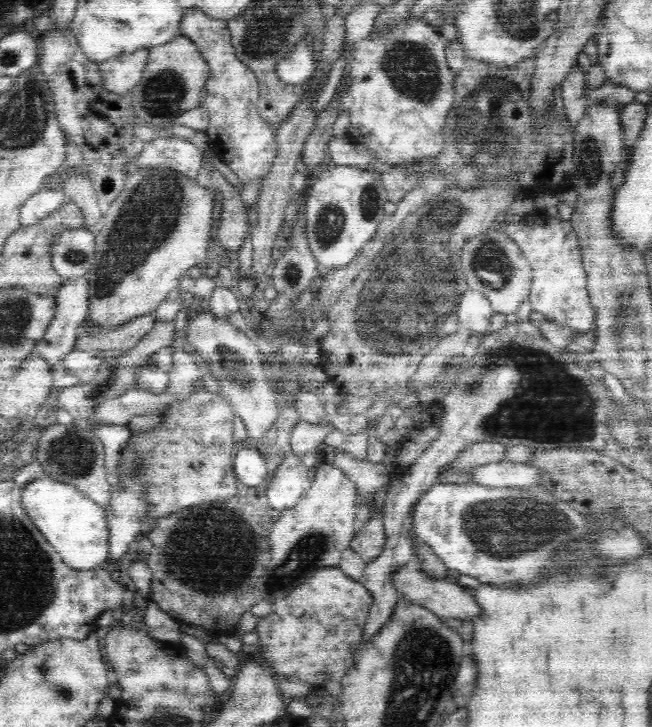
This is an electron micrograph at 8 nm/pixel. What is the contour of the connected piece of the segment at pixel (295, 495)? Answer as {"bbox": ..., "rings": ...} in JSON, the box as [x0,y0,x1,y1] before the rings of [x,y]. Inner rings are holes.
{"bbox":[266,452,311,514],"rings":[[[288,452],[266,486],[269,508],[280,514],[299,504],[304,491],[310,486],[310,480],[311,471],[306,468],[302,459],[293,452]]]}

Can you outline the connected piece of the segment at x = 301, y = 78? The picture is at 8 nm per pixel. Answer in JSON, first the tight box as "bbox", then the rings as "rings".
{"bbox":[275,39,317,84],"rings":[[[306,39],[302,43],[295,44],[292,52],[288,53],[287,57],[280,59],[275,69],[282,82],[302,84],[310,80],[317,67],[312,43],[308,43]]]}

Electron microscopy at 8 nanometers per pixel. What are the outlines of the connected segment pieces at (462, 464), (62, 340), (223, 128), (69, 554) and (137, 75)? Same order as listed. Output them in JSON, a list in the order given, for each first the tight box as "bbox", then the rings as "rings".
[{"bbox":[447,442,506,472],"rings":[[[482,442],[471,444],[460,453],[460,456],[447,464],[447,468],[453,468],[457,472],[468,472],[475,466],[500,462],[505,458],[506,449],[502,443]]]},{"bbox":[33,276,90,368],"rings":[[[85,276],[74,278],[74,280],[64,280],[58,286],[58,291],[54,294],[54,297],[57,304],[56,314],[50,321],[44,338],[39,340],[33,348],[33,353],[44,358],[53,368],[62,364],[64,357],[75,349],[77,329],[87,320],[90,300],[88,279]]]},{"bbox":[178,8,277,185],"rings":[[[192,8],[186,12],[178,32],[179,35],[191,39],[196,48],[199,48],[204,60],[209,64],[210,76],[205,84],[202,108],[206,108],[209,112],[210,122],[205,134],[208,136],[211,152],[236,173],[242,185],[250,184],[254,180],[263,182],[265,176],[269,174],[277,153],[276,137],[274,131],[272,131],[273,125],[259,116],[257,105],[259,101],[259,82],[255,73],[243,62],[240,62],[240,59],[235,55],[230,32],[228,31],[228,22],[212,19],[201,10]]]},{"bbox":[22,478,109,571],"rings":[[[35,478],[27,482],[22,491],[24,512],[44,538],[62,556],[65,564],[79,571],[93,569],[109,558],[109,526],[107,510],[102,509],[72,484],[50,478]]]},{"bbox":[99,48,150,95],"rings":[[[138,48],[130,54],[112,56],[111,59],[99,63],[99,71],[103,87],[108,92],[128,95],[140,82],[150,48]]]}]

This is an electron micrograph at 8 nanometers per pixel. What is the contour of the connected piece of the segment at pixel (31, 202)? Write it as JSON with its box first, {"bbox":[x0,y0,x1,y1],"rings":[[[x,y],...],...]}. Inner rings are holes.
{"bbox":[20,189,65,226],"rings":[[[42,189],[34,193],[20,209],[20,226],[30,226],[30,224],[38,224],[42,218],[46,218],[48,214],[56,212],[65,203],[63,189],[57,191],[47,191]]]}

